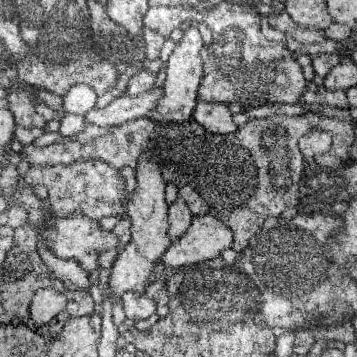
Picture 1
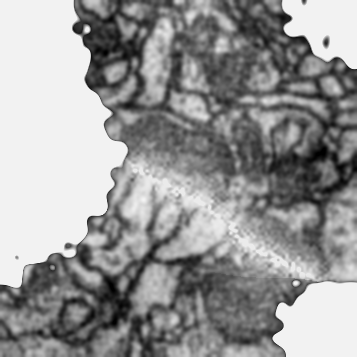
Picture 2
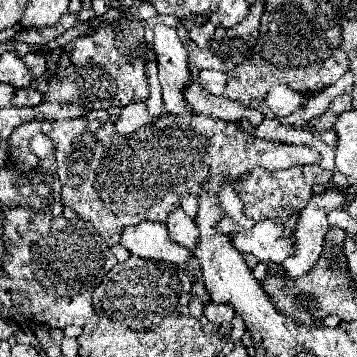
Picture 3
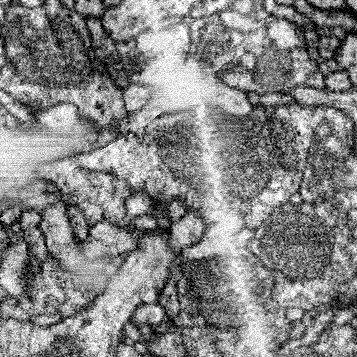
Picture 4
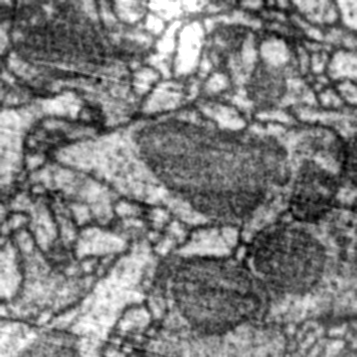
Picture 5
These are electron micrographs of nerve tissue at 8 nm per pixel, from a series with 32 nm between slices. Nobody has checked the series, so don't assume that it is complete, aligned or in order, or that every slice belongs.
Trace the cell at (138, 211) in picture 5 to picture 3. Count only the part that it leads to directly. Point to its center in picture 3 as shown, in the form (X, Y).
(231, 204)

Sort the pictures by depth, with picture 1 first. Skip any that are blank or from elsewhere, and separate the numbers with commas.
1, 2, 3, 4, 5

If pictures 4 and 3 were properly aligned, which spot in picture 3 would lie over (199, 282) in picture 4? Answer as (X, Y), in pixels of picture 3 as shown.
(170, 283)

